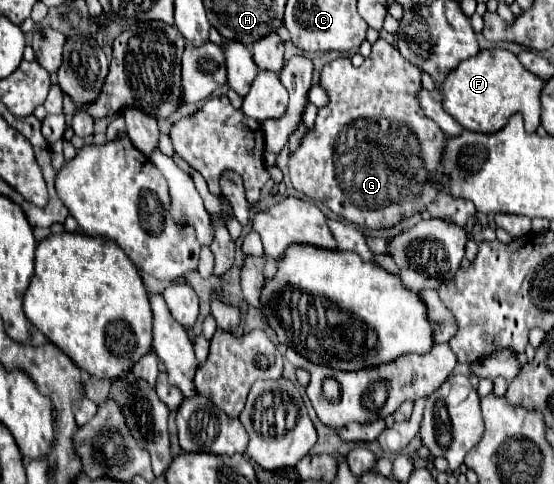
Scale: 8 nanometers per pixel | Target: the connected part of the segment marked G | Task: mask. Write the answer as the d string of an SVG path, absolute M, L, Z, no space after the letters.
M377 39L373 43L373 51L371 55L365 59L365 63L361 67L353 67L351 65L351 59L349 57L339 57L331 63L327 63L323 69L321 69L321 77L319 77L319 85L327 91L327 105L325 107L319 107L317 111L317 119L315 119L315 125L313 129L309 129L303 137L301 137L301 143L299 147L289 155L289 173L291 173L291 183L297 191L303 191L309 199L317 201L317 203L323 203L325 207L329 207L333 213L337 213L339 217L343 217L345 221L349 223L355 223L355 225L363 225L367 229L381 229L381 227L391 227L395 223L399 223L401 219L407 219L419 211L431 211L435 217L449 217L455 225L459 227L465 227L467 221L475 221L475 205L471 201L461 201L461 199L451 199L449 197L449 191L445 189L445 181L447 181L447 175L441 171L441 149L445 145L445 133L441 133L441 129L437 129L435 121L429 121L423 113L421 113L421 107L417 105L417 99L415 99L415 93L417 89L421 89L421 69L415 67L413 63L409 63L397 47L393 47L391 43L387 43L385 39Z

